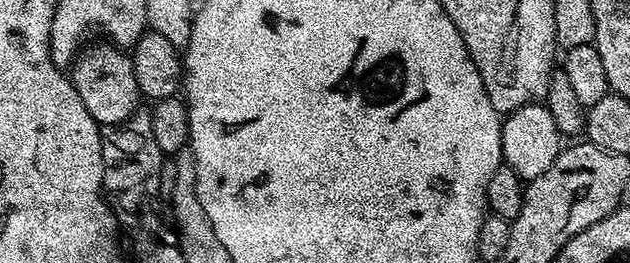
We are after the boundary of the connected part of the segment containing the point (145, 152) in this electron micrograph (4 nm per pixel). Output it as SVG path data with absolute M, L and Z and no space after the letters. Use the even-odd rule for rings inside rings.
M139 108L127 122L103 129L102 155L104 156L102 189L111 207L118 212L123 210L130 218L139 218L154 233L151 235L156 236L157 241L169 246L175 245L175 231L162 223L164 197L160 192L160 172L164 153L152 134L150 110Z

